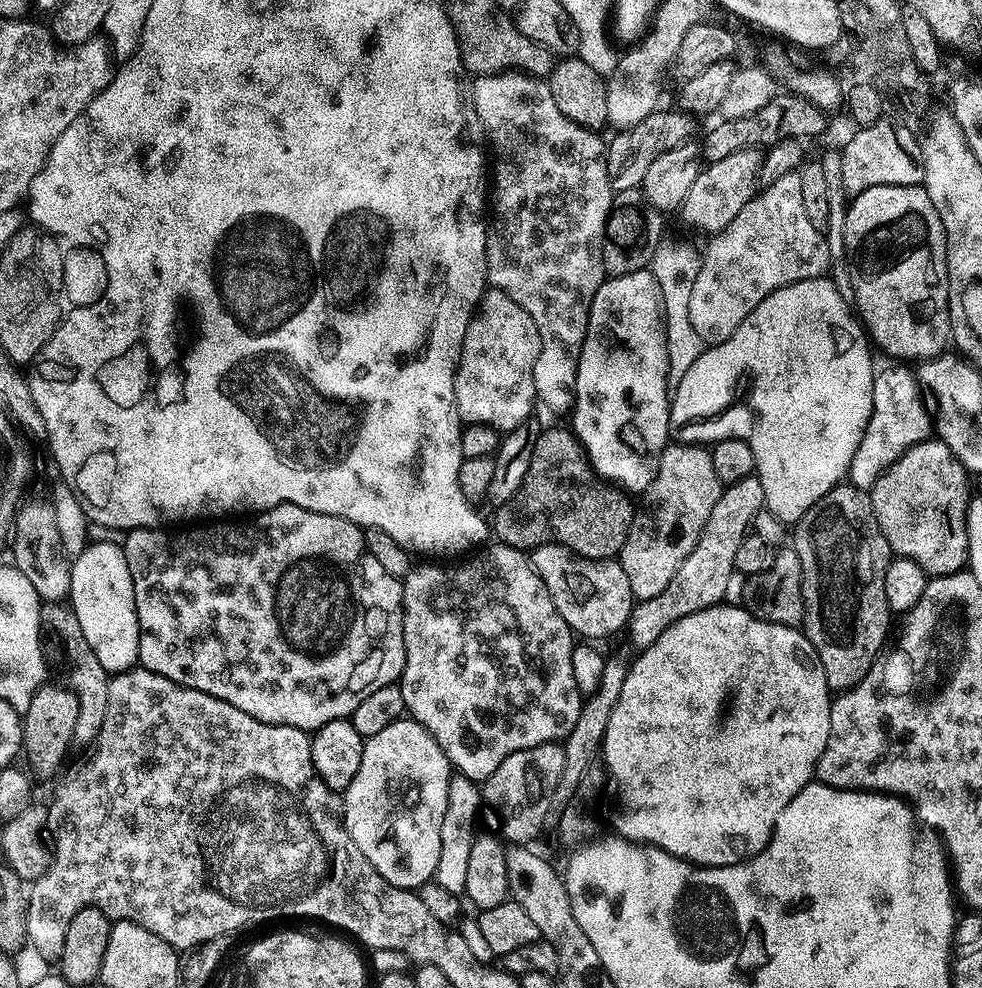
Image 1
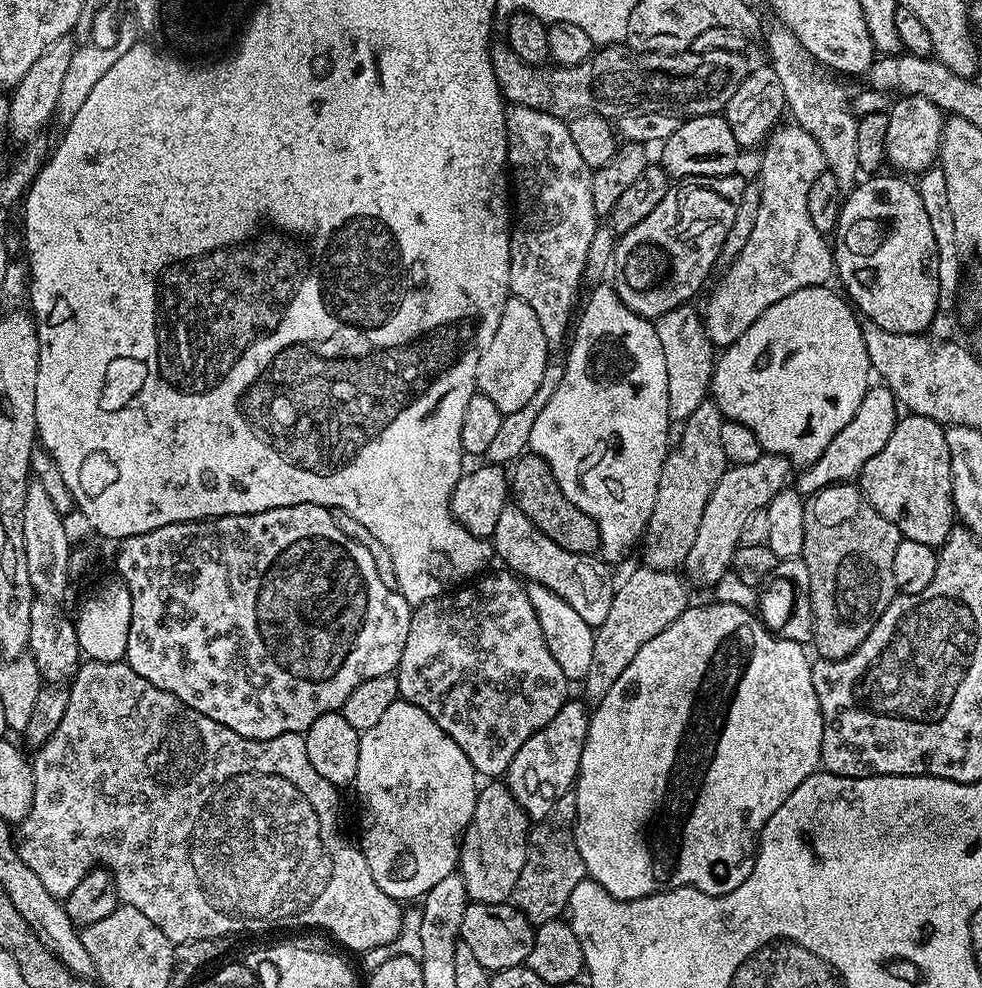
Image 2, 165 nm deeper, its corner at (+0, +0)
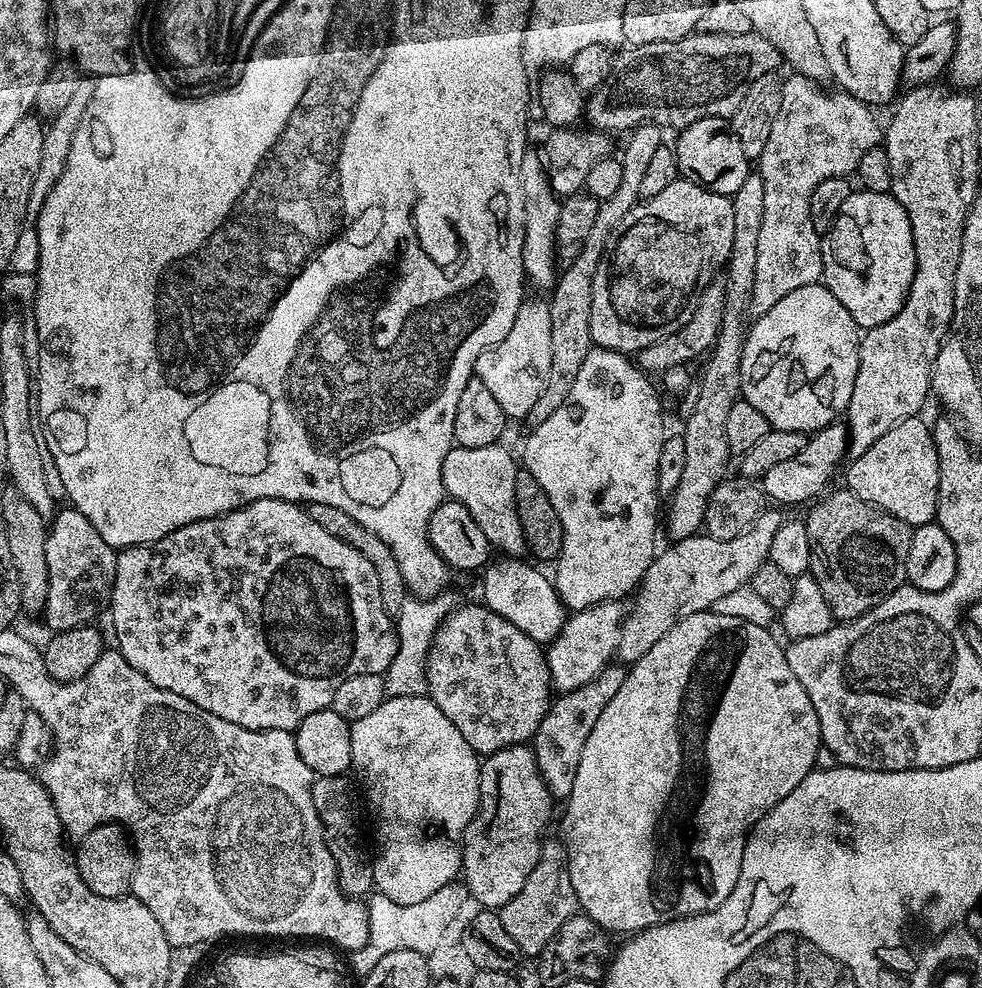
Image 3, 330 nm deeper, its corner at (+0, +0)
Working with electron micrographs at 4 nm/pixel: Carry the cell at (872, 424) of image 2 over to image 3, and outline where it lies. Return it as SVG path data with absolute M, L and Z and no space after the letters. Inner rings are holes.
M843 423L828 424L822 430L811 433L809 435L806 446L802 446L802 451L794 458L790 458L790 462L781 462L778 466L774 466L771 470L766 470L766 474L762 477L762 487L765 497L769 501L777 500L780 504L804 504L815 501L817 497L825 491L824 486L828 479L836 472L836 467L840 464L840 459L848 456L848 429Z

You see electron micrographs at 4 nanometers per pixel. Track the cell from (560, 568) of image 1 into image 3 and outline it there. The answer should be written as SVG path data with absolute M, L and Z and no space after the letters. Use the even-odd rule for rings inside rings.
M497 442L473 448L452 447L442 462L442 482L445 493L470 510L470 518L478 522L478 530L486 534L489 545L495 551L496 548L500 551L497 553L508 558L520 558L525 555L526 545L522 534L522 518L518 518L518 506L514 498L518 460L502 445Z

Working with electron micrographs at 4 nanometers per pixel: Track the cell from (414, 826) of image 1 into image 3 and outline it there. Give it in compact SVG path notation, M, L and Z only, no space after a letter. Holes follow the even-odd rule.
M427 694L423 696L388 696L382 702L382 706L378 706L378 710L366 714L366 718L351 721L350 754L352 755L351 771L356 772L355 779L361 785L364 783L368 787L367 803L369 800L376 807L376 836L380 839L380 849L375 849L372 866L372 883L375 891L379 895L390 898L390 902L398 902L402 906L414 906L414 902L422 902L424 899L430 898L430 894L442 890L442 886L453 883L462 872L464 831L474 818L476 807L480 801L480 765L482 763L481 757L470 746L470 742L466 742L466 738L462 738L458 726L454 726L454 722L450 722L450 718L446 718L446 714L442 714L442 710L438 710L438 706Z

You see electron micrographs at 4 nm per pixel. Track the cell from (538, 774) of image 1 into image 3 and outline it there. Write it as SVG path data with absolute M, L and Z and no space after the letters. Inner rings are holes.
M613 662L603 668L593 680L586 682L586 686L578 686L578 690L557 695L549 703L548 712L532 737L530 747L536 756L538 770L550 794L557 801L567 801L568 795L574 790L574 778L578 778L578 762L582 762L582 746L586 746L586 738L590 738L590 730L594 730L594 722L598 722L602 710L606 710L610 703L610 698L618 694L625 671L623 663Z

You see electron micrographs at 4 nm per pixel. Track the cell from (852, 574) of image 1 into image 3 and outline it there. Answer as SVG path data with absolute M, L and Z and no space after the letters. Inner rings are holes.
M841 490L827 496L817 499L807 509L812 551L810 574L818 586L822 586L833 617L843 622L866 614L891 592L905 587L906 554L910 550L912 528L894 518L894 514L886 514L886 510L862 502L853 492Z

